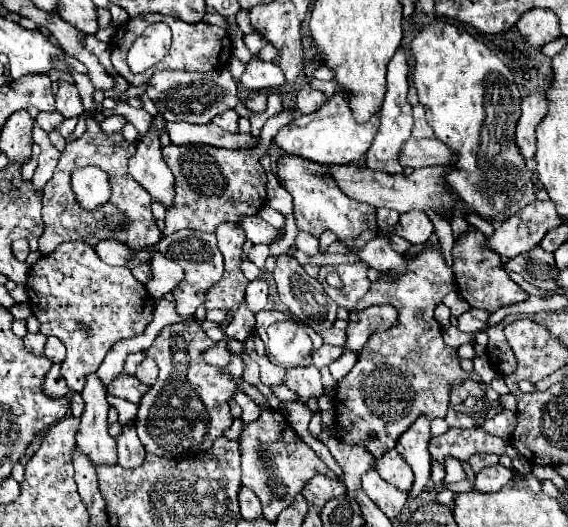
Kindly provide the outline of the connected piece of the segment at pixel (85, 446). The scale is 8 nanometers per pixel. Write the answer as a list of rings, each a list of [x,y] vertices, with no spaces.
[[[88,374],[86,386],[82,390],[84,412],[80,418],[80,430],[76,434],[76,444],[84,454],[98,464],[116,464],[116,440],[108,432],[108,410],[106,388],[96,374]]]

